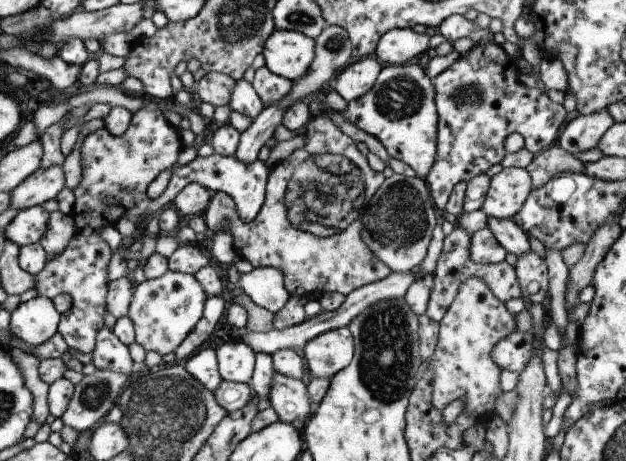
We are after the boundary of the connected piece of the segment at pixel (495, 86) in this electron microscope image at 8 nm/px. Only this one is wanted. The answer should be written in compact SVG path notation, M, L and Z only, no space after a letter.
M491 41L488 43L477 43L476 45L472 45L469 51L467 51L464 55L458 56L451 63L451 66L448 66L432 80L434 88L434 105L438 118L436 124L436 157L434 163L429 169L428 175L424 178L424 182L426 183L430 197L432 198L432 202L438 213L444 210L449 193L453 190L453 186L455 186L455 184L458 182L467 182L474 176L483 174L491 165L501 162L501 159L506 154L503 149L503 141L506 136L511 134L511 132L517 132L517 134L520 134L521 138L524 140L525 150L528 150L531 154L536 155L537 153L540 153L543 148L547 148L548 146L555 144L562 126L569 120L569 118L571 118L562 104L551 101L539 87L527 88L523 86L523 84L519 83L518 76L519 72L516 66L516 60L507 56L501 45Z

